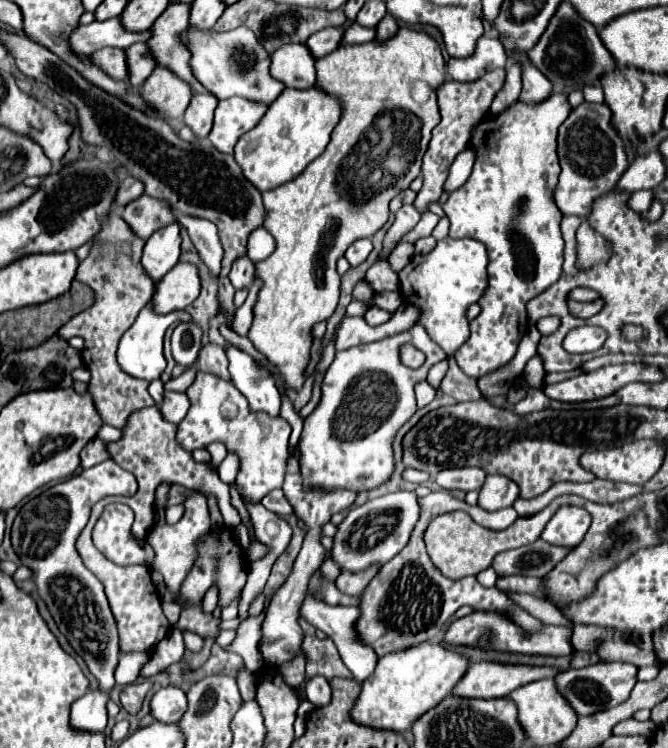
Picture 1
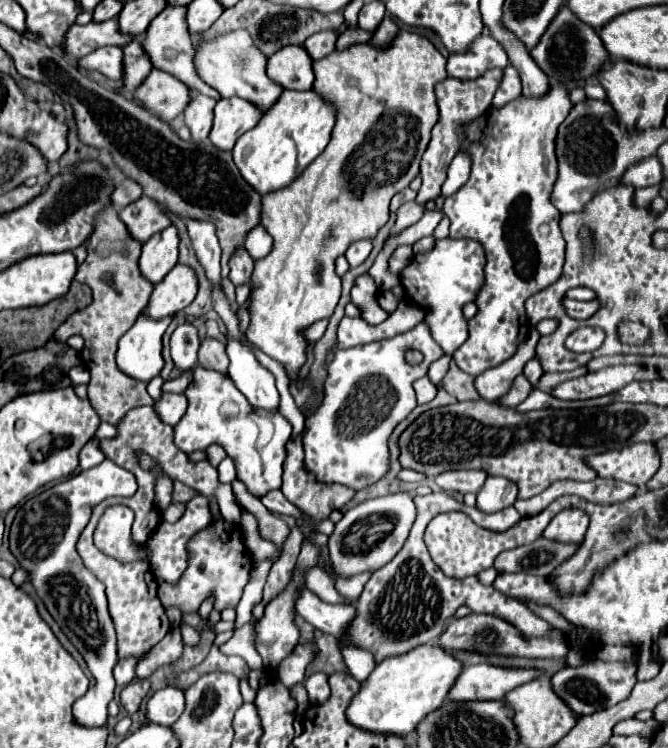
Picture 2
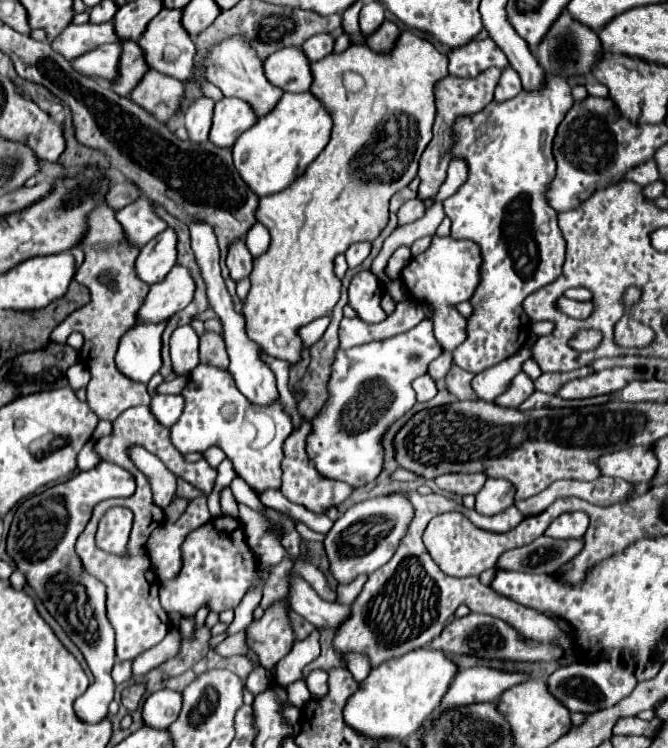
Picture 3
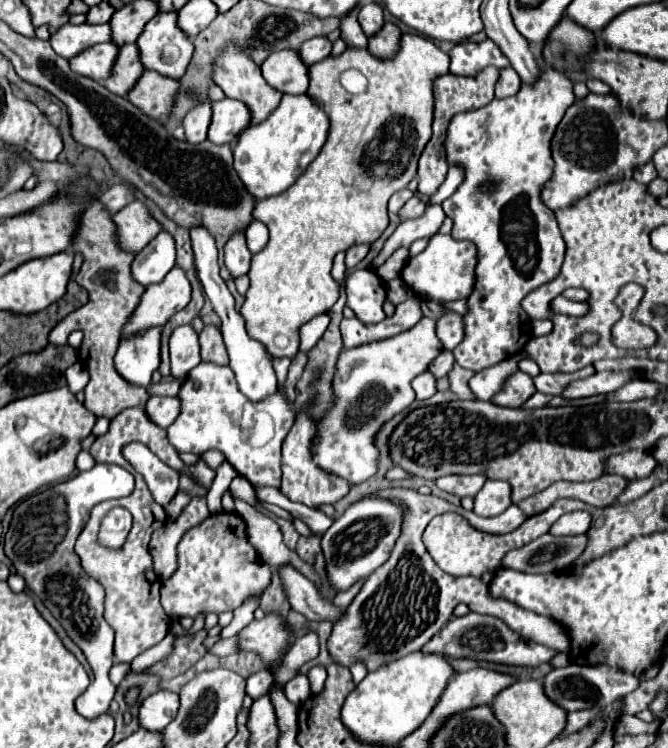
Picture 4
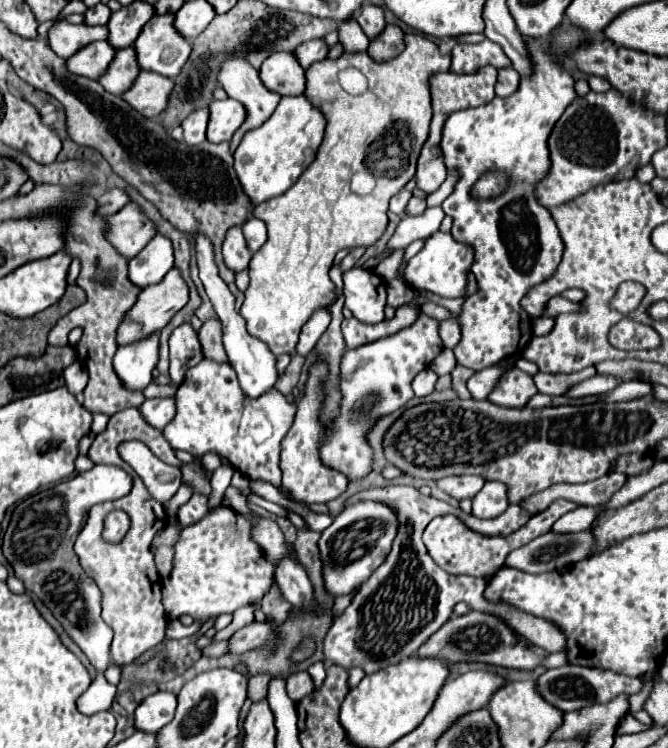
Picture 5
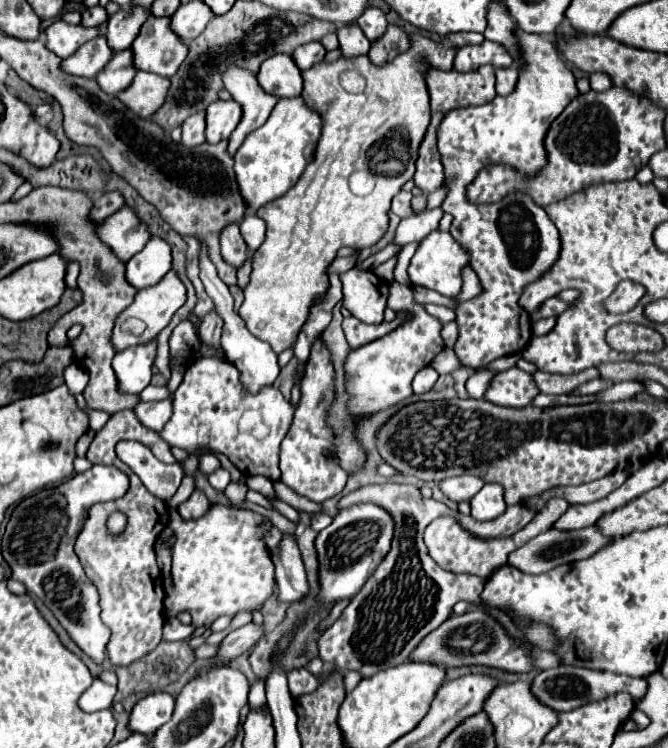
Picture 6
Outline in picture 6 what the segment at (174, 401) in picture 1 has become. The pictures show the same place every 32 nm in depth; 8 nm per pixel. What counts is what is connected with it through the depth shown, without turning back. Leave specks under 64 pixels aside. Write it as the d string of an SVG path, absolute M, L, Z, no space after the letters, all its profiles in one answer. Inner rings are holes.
M166 398L166 400L160 400L160 402L140 402L140 404L136 404L134 412L146 428L160 432L172 416L172 400Z

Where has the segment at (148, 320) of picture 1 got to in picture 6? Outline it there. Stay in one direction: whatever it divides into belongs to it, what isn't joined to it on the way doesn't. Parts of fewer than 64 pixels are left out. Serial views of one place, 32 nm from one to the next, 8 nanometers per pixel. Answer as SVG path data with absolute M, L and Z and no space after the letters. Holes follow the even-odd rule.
M156 342L118 352L112 362L120 386L118 390L124 394L140 394L150 384L154 356L156 356Z

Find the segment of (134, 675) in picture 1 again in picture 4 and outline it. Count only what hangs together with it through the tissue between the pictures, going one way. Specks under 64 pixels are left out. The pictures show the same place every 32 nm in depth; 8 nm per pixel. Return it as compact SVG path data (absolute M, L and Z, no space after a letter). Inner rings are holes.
M114 664L114 666L110 668L110 680L112 680L114 686L118 686L118 684L126 678L128 668L130 668L130 664Z

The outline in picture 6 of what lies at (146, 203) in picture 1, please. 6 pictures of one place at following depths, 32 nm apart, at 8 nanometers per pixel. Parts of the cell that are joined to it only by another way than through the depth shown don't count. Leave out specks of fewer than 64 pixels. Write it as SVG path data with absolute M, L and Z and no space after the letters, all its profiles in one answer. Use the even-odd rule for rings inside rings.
M122 206L118 212L108 216L108 220L100 222L96 234L122 262L130 260L150 240L146 224L138 220L138 216L128 206Z

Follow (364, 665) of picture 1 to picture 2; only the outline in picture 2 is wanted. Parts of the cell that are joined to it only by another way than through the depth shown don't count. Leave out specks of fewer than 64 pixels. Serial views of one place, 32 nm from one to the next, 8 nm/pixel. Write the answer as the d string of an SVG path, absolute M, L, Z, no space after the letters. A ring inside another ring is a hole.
M302 584L298 588L294 608L314 628L318 628L322 632L330 632L336 638L340 634L344 634L348 620L352 620L352 616L354 616L352 604L328 604L328 602L320 600L306 584ZM344 646L342 650L342 658L350 670L350 674L362 682L368 678L368 674L372 672L372 668L376 666L374 660L372 660L372 654L370 652L364 652L362 648L352 648L352 646Z

